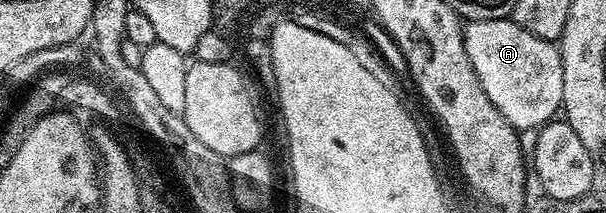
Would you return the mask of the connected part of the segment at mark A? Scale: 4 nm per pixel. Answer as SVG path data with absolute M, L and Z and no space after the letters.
M510 17L466 21L462 30L468 59L496 111L508 119L512 128L537 130L547 121L555 120L562 108L564 67L559 46L545 41L532 31L524 31Z

